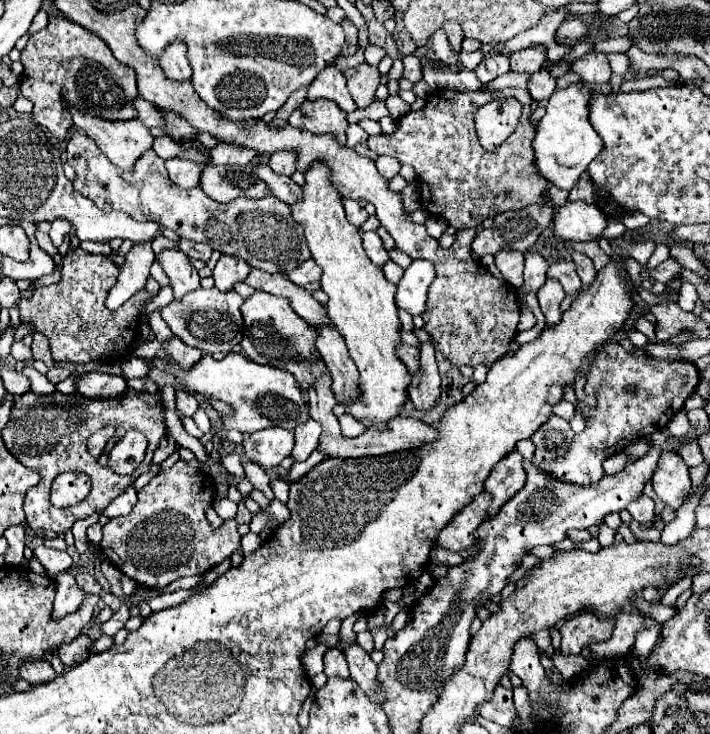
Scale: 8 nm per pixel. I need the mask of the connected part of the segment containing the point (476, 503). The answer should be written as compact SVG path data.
M483 492L483 496L475 496L475 500L471 500L471 504L463 508L463 512L457 512L451 524L447 524L443 532L439 532L439 540L435 540L435 546L441 546L451 552L467 550L475 542L475 530L485 520L483 516L489 504L491 496L487 492Z

